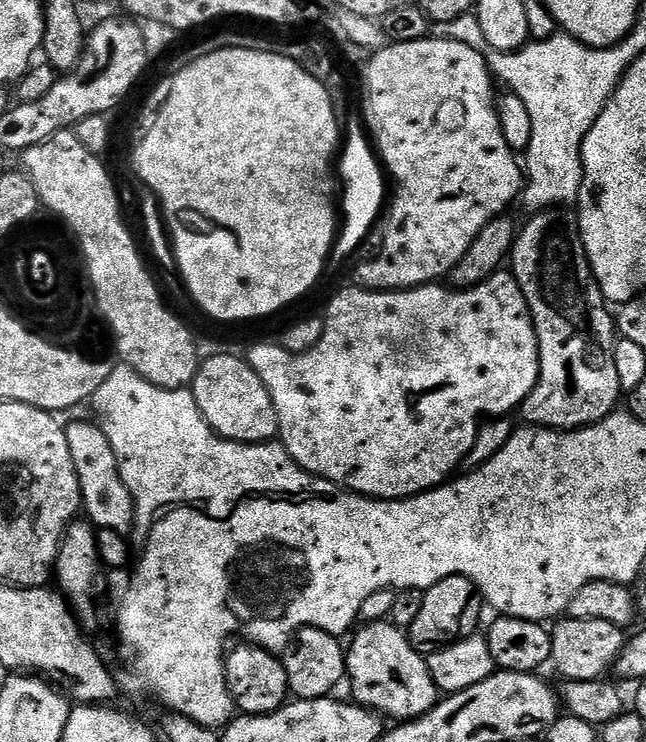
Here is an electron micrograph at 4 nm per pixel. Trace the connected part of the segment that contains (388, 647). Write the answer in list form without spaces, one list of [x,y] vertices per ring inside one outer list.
[[[368,622],[363,627],[360,633],[357,631],[351,637],[352,645],[349,643],[346,648],[346,680],[352,683],[351,699],[369,712],[379,712],[385,718],[393,716],[396,722],[413,720],[429,712],[438,703],[438,689],[432,680],[427,659],[413,650],[407,635],[395,624]]]

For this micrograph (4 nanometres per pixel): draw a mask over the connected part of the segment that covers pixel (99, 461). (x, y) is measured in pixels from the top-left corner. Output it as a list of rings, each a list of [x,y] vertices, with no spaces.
[[[76,420],[72,425],[69,423],[64,433],[66,446],[70,446],[70,462],[74,462],[74,470],[78,474],[83,515],[97,529],[131,533],[136,523],[136,511],[130,490],[126,490],[126,482],[122,482],[118,458],[114,458],[114,446],[110,446],[110,438],[106,438],[99,423],[90,424],[86,420]]]

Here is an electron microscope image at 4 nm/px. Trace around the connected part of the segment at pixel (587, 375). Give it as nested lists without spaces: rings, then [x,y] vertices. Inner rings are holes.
[[[559,207],[546,208],[532,214],[525,224],[517,231],[516,239],[512,245],[510,253],[510,271],[515,276],[518,286],[522,290],[522,294],[528,303],[528,309],[532,315],[534,322],[534,330],[538,338],[538,354],[540,355],[540,373],[538,374],[538,382],[534,386],[534,390],[523,400],[518,409],[518,416],[521,416],[525,425],[534,428],[551,428],[558,432],[575,432],[577,428],[589,428],[592,424],[599,424],[601,420],[605,420],[611,412],[617,411],[620,400],[620,368],[616,365],[616,340],[618,341],[618,324],[612,316],[607,312],[606,301],[602,290],[598,286],[598,282],[592,273],[592,267],[588,261],[588,255],[584,249],[584,243],[580,237],[580,225],[577,217],[568,213],[568,210],[561,210]]]

